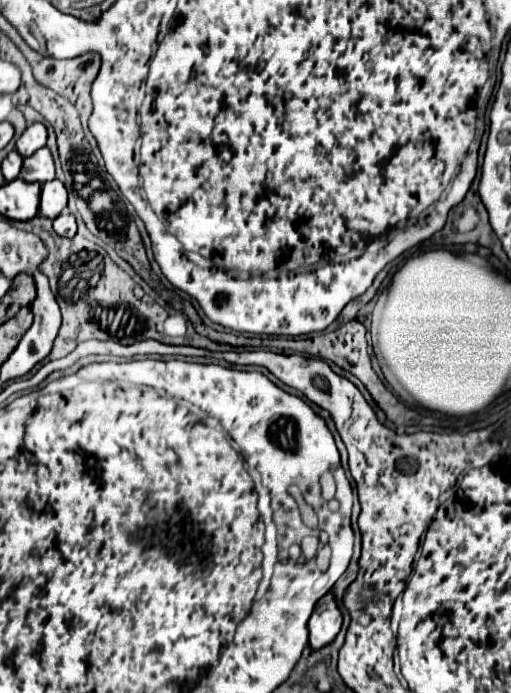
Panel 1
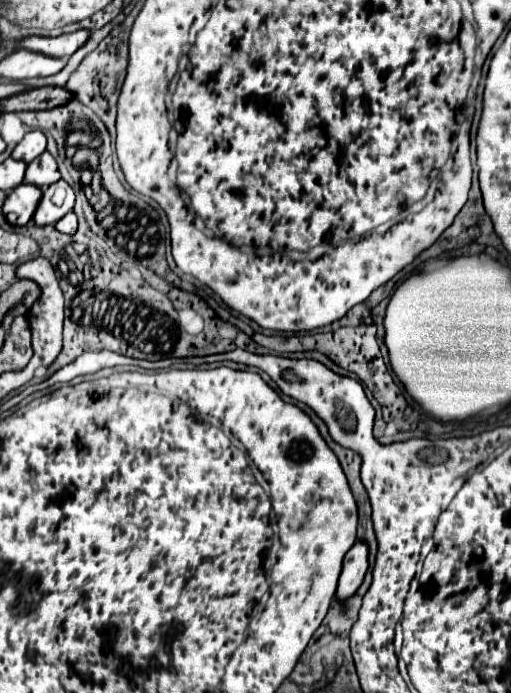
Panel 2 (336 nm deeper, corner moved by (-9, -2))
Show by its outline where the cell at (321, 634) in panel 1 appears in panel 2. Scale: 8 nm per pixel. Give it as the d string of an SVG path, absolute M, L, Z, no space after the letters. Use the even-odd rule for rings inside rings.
M355 542L355 546L345 554L345 562L343 562L343 570L339 576L339 584L337 584L337 600L347 600L351 598L359 586L363 584L365 572L367 572L367 544L365 542Z

